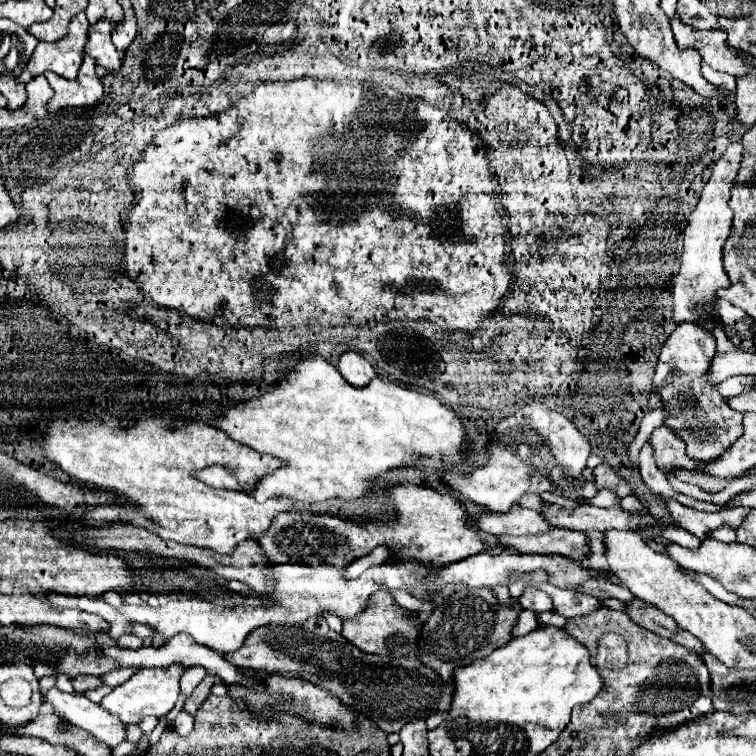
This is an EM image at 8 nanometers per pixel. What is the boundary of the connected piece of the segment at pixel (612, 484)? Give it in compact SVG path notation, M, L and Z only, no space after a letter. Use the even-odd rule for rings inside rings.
M602 463L602 465L598 465L594 469L594 479L600 485L600 489L612 489L618 495L622 495L622 491L626 491L626 493L632 491L630 481L624 479L624 477L620 477L618 473L614 473L612 465L608 465L608 463Z

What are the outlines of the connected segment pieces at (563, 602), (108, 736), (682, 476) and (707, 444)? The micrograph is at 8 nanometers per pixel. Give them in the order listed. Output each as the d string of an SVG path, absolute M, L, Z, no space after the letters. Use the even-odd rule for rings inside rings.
M540 583L536 587L550 593L550 597L554 601L554 611L564 617L582 617L582 615L588 615L588 613L602 609L600 599L584 595L580 591L568 593L564 589L556 589L554 585L548 585L548 583Z
M52 687L46 695L46 701L54 707L54 711L70 721L76 727L86 729L98 741L104 741L108 747L116 747L126 741L126 725L108 711L100 709L100 705L92 703L80 693L64 693Z
M676 469L676 471L674 471L674 475L676 475L680 481L688 481L688 483L694 483L694 485L702 487L702 489L704 489L704 491L708 491L708 493L718 493L718 491L726 485L726 481L716 481L714 477L710 477L710 475L702 473L702 471Z
M682 323L674 329L660 351L660 361L656 369L656 379L652 381L652 391L662 397L666 409L666 427L672 429L676 437L686 443L686 455L708 463L726 453L732 443L742 435L742 413L728 407L726 399L716 391L718 383L706 381L710 363L716 355L716 339L702 325ZM676 373L672 383L666 383L666 375Z

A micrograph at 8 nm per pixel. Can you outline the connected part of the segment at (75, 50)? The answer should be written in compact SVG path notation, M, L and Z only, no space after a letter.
M84 11L72 17L68 25L68 33L56 43L38 43L34 49L26 69L18 77L22 83L28 83L32 77L42 75L44 71L54 71L64 79L76 77L80 69L80 61L84 57L84 45L88 41L88 19Z

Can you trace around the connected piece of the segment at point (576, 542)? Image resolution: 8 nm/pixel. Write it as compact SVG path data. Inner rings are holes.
M552 529L540 537L498 537L500 545L514 547L520 553L560 553L574 561L586 561L588 535L568 529Z

